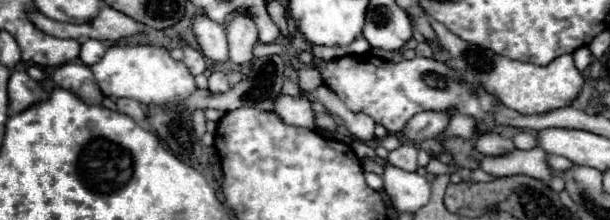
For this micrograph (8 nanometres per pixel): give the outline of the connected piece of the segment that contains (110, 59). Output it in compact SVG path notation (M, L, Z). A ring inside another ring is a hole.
M114 44L98 64L90 66L90 70L94 72L104 96L132 98L140 104L162 104L162 108L166 108L166 104L178 104L178 100L184 100L196 90L194 76L188 72L188 68L182 62L172 60L166 48L156 46Z

